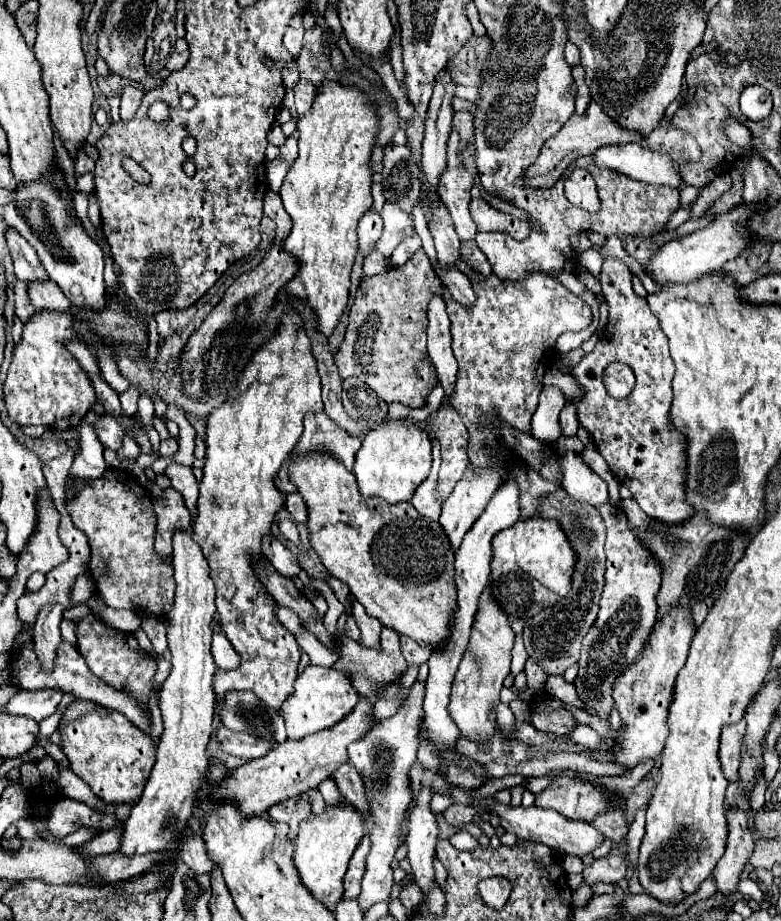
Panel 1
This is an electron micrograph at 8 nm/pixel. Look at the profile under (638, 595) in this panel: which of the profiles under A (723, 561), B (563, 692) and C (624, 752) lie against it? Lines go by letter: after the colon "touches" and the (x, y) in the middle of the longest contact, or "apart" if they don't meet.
A: touches (650, 554)
B: touches (577, 695)
C: touches (631, 664)

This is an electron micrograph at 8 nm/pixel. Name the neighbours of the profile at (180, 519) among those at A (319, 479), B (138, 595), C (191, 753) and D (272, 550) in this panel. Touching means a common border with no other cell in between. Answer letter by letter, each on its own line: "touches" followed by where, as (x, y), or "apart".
A: apart
B: touches (156, 530)
C: touches (173, 541)
D: apart

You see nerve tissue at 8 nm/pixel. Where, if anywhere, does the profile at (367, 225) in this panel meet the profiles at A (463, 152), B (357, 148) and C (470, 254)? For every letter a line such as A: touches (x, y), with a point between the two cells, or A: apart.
A: apart
B: touches (357, 228)
C: apart

